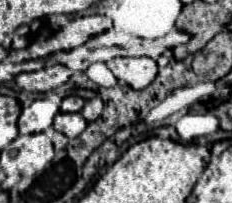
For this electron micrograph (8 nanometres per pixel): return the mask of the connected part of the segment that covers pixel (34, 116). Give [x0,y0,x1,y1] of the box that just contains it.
[18,99,58,133]

